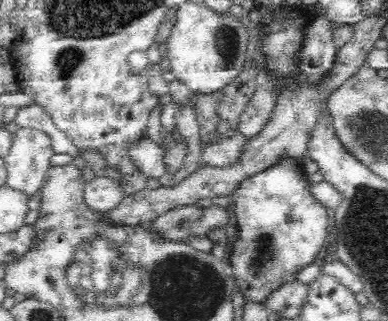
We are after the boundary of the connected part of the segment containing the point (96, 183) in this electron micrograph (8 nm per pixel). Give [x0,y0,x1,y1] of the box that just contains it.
[83,176,124,213]

